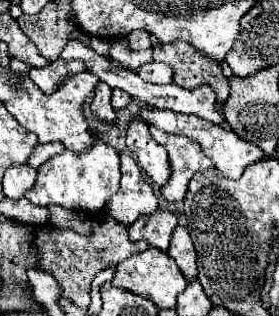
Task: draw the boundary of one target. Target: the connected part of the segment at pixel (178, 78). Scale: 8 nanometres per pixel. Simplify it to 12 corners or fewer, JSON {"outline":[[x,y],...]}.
{"outline":[[189,43],[153,49],[153,59],[173,67],[183,89],[209,85],[217,105],[227,101],[229,81],[219,63]]}

